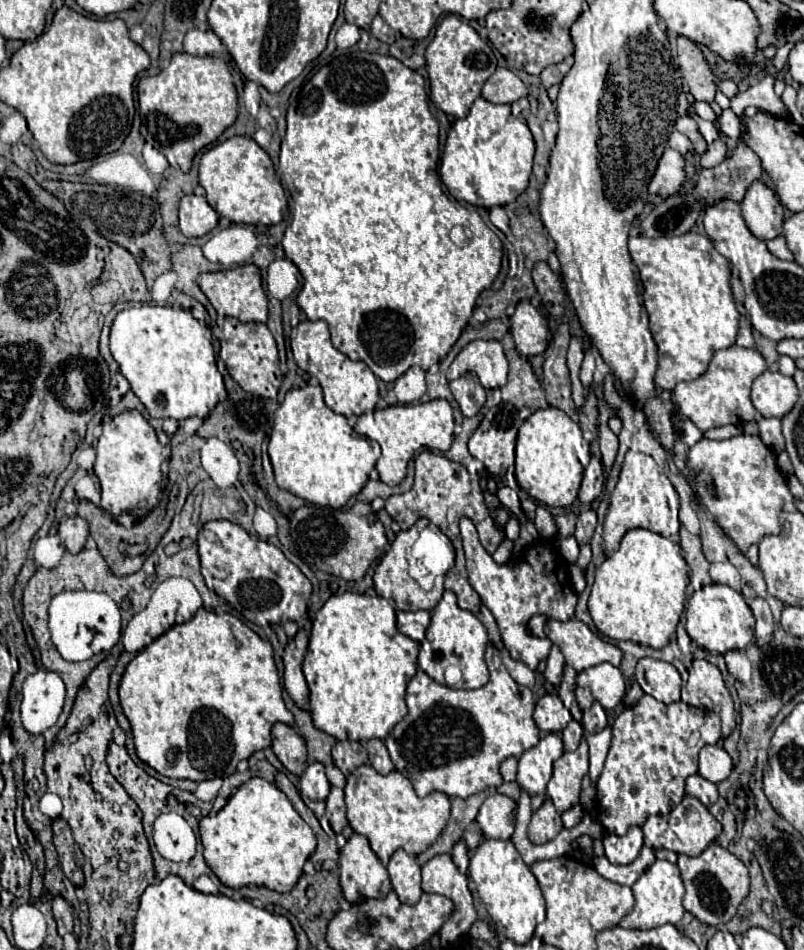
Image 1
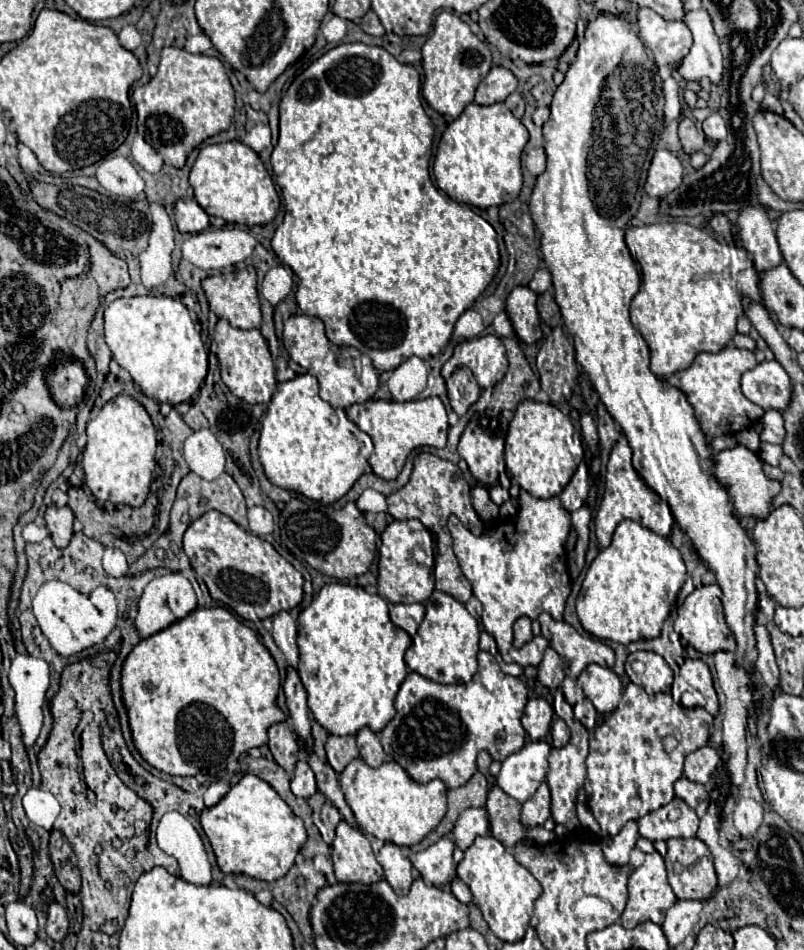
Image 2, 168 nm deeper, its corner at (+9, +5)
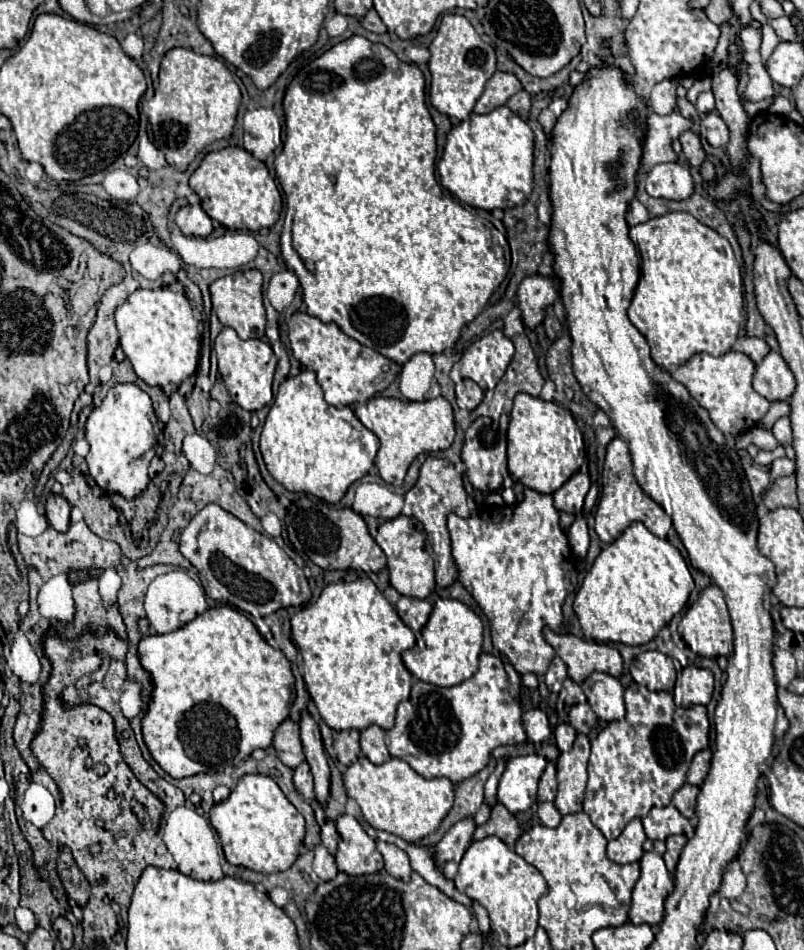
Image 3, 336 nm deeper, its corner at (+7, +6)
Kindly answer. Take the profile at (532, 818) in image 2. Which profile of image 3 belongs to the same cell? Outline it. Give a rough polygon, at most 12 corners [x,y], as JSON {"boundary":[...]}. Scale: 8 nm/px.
{"boundary":[[548,762],[538,784],[538,800],[554,800],[556,766]]}

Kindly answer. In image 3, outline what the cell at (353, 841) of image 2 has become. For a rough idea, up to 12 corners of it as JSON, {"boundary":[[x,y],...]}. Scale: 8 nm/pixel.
{"boundary":[[338,816],[336,864],[362,876],[384,870],[376,842],[354,816]]}

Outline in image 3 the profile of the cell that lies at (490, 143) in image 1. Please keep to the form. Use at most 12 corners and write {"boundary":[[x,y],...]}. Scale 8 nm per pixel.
{"boundary":[[508,106],[446,138],[442,186],[482,208],[522,205],[534,132]]}

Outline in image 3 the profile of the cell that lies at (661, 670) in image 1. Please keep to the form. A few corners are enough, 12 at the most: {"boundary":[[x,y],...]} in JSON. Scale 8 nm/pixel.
{"boundary":[[642,652],[630,666],[648,690],[672,690],[672,658]]}

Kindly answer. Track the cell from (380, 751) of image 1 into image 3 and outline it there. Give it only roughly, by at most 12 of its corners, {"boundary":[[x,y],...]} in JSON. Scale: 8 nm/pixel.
{"boundary":[[372,724],[360,734],[360,748],[372,764],[384,764],[390,752],[384,730]]}

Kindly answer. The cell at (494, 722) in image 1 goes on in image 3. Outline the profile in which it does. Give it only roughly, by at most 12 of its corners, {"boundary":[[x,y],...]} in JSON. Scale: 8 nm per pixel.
{"boundary":[[500,658],[456,686],[416,682],[392,756],[454,784],[526,740]]}

